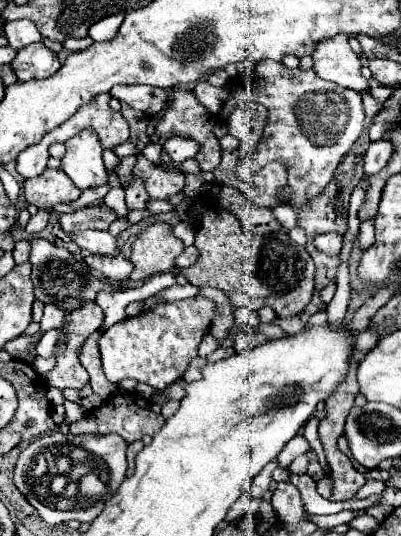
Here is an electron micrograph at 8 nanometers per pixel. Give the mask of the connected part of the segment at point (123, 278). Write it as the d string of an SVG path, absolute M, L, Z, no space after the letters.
M123 254L115 256L115 258L107 258L107 256L87 256L85 258L87 266L103 272L103 276L111 282L127 282L129 274L133 272L133 266L129 260L123 258Z

